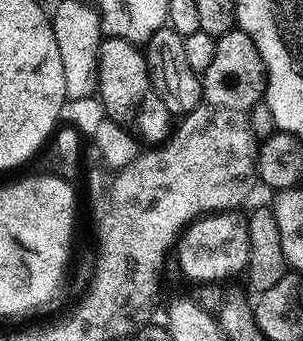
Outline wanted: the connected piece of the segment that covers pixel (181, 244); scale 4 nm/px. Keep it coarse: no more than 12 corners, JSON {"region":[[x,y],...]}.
{"region":[[235,212],[199,218],[177,243],[196,283],[242,275],[246,221]]}

